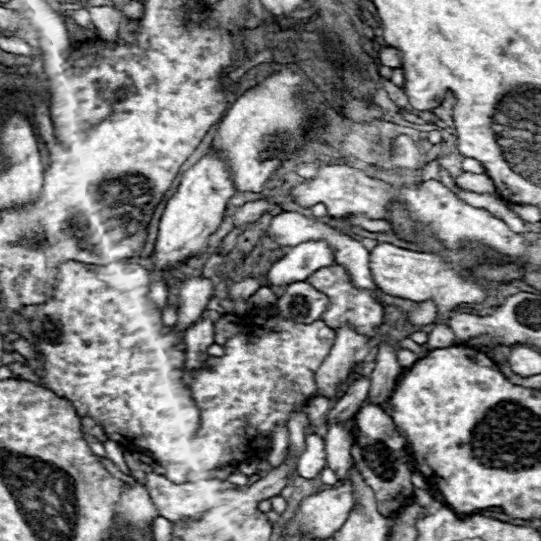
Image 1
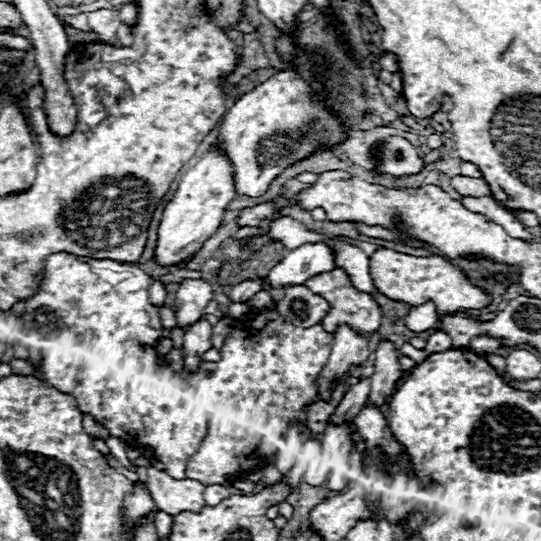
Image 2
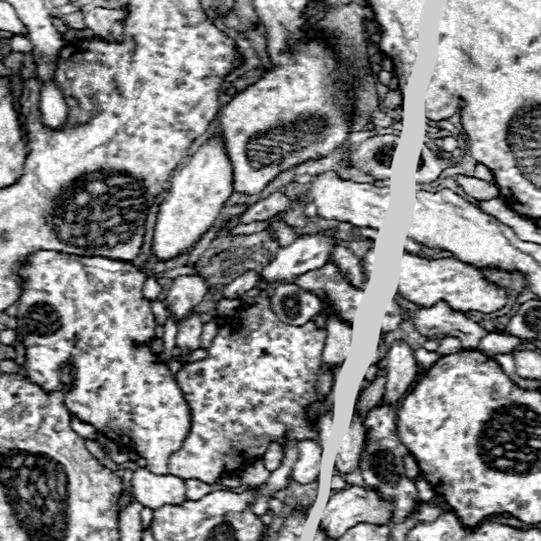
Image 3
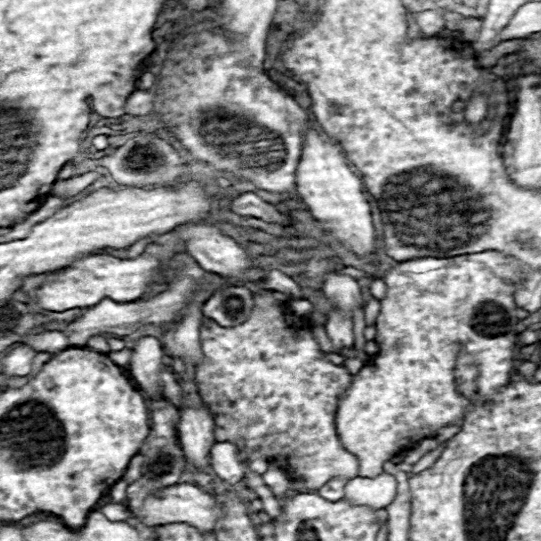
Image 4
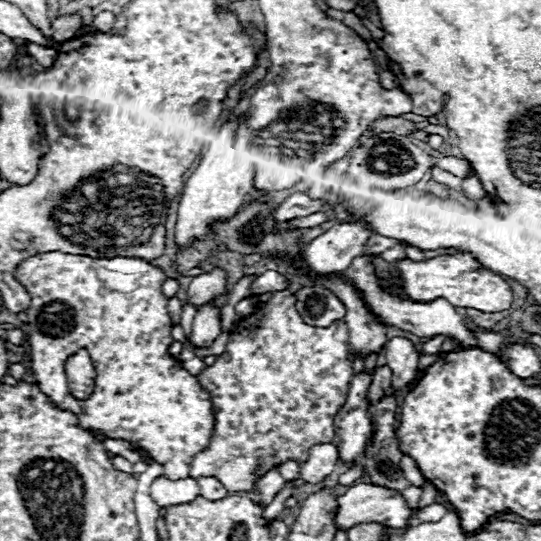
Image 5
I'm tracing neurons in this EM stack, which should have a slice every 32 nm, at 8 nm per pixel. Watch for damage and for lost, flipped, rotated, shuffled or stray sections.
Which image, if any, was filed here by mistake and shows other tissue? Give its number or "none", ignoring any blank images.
none

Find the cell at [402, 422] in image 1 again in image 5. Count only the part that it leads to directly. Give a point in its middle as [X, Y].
[488, 444]

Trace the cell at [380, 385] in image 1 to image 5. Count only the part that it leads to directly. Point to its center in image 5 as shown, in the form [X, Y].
[402, 358]

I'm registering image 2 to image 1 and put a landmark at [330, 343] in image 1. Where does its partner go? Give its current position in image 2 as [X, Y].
[328, 348]

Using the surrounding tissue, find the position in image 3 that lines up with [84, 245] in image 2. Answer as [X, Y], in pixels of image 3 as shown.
[75, 243]

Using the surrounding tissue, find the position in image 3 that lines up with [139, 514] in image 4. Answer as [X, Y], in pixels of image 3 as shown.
[404, 515]

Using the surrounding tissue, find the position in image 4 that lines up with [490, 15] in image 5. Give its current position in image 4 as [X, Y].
[44, 16]

